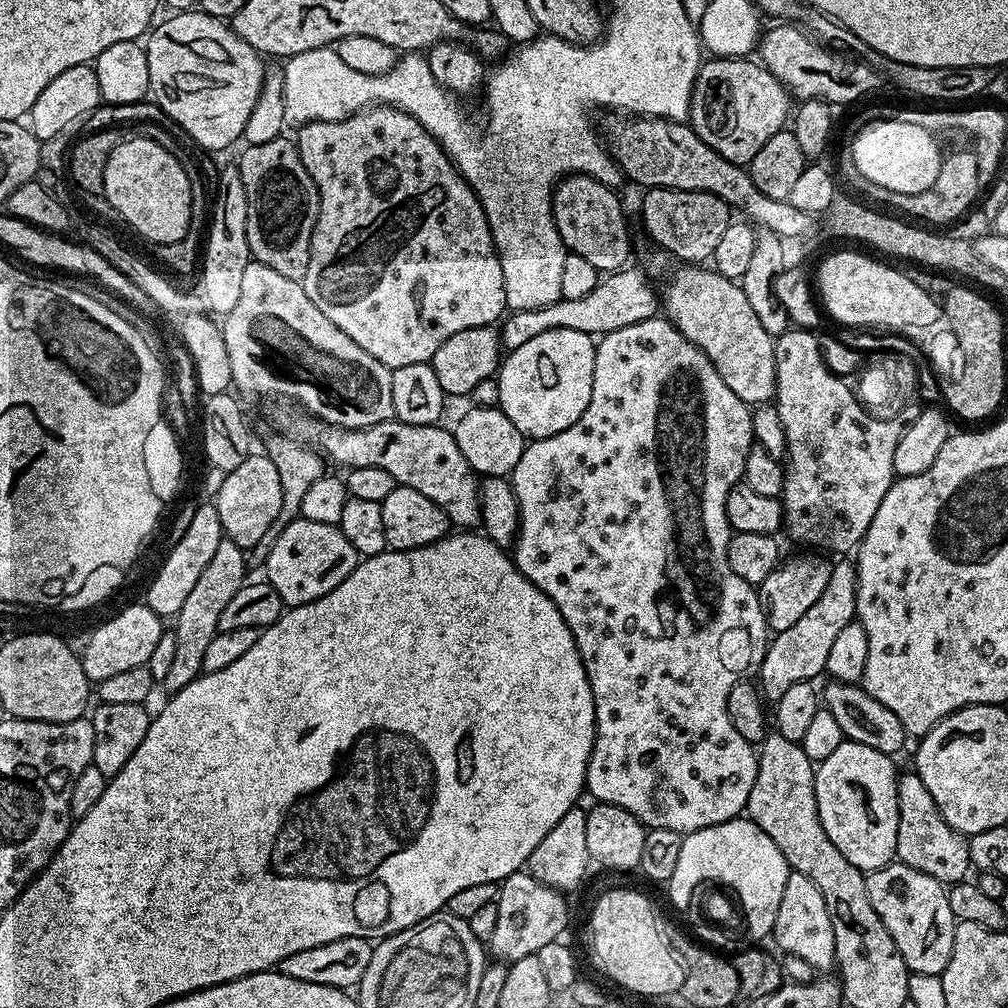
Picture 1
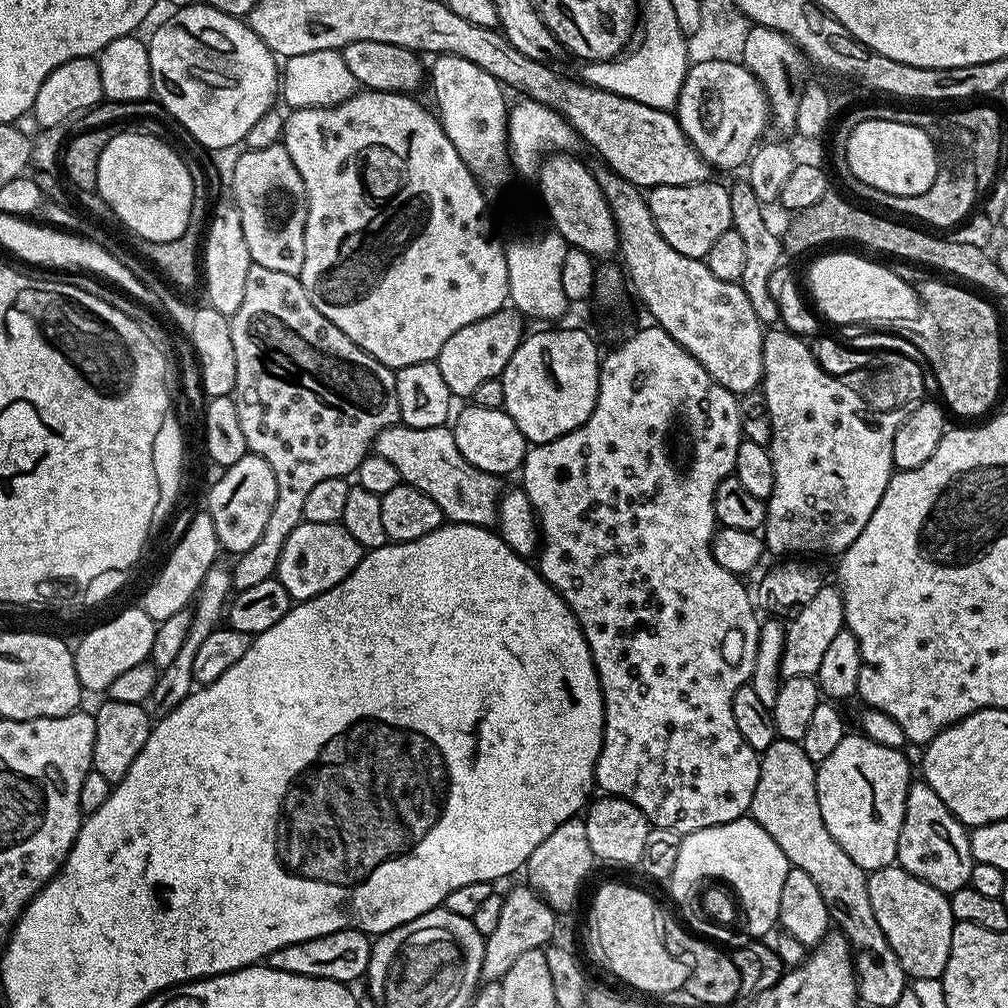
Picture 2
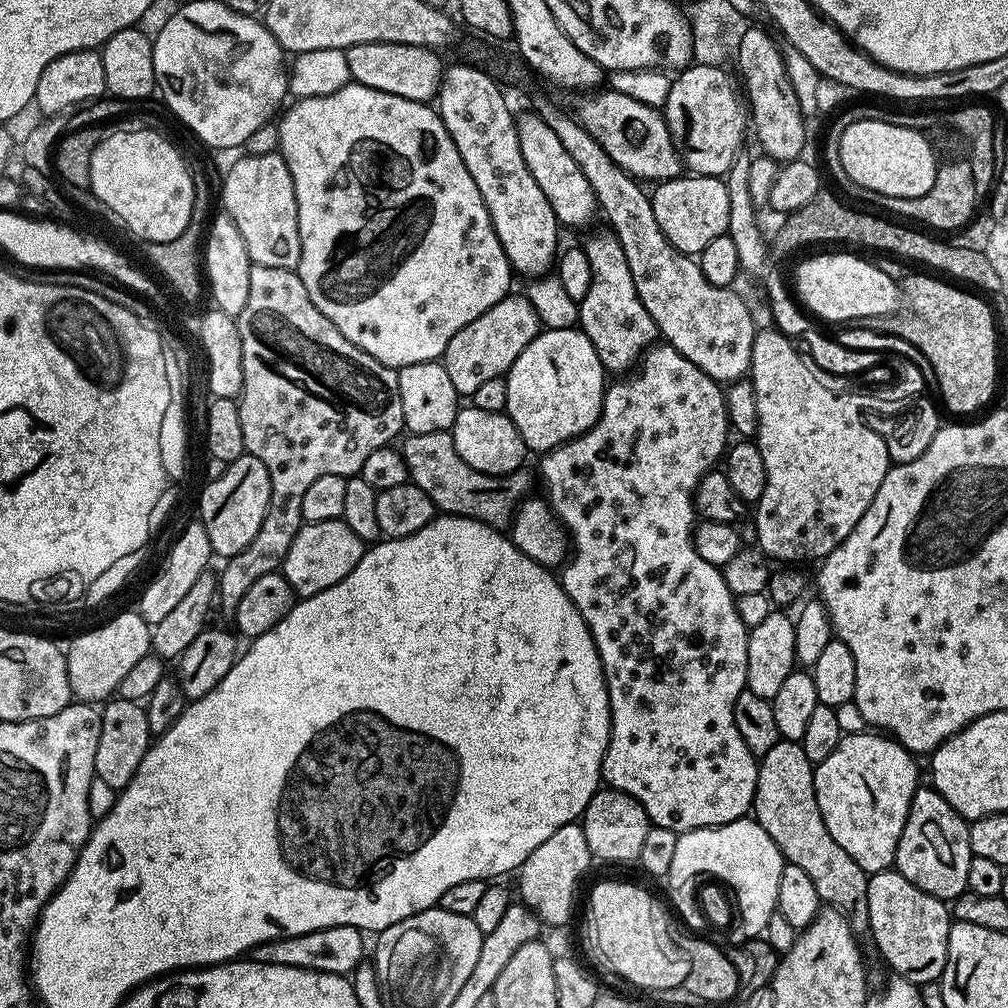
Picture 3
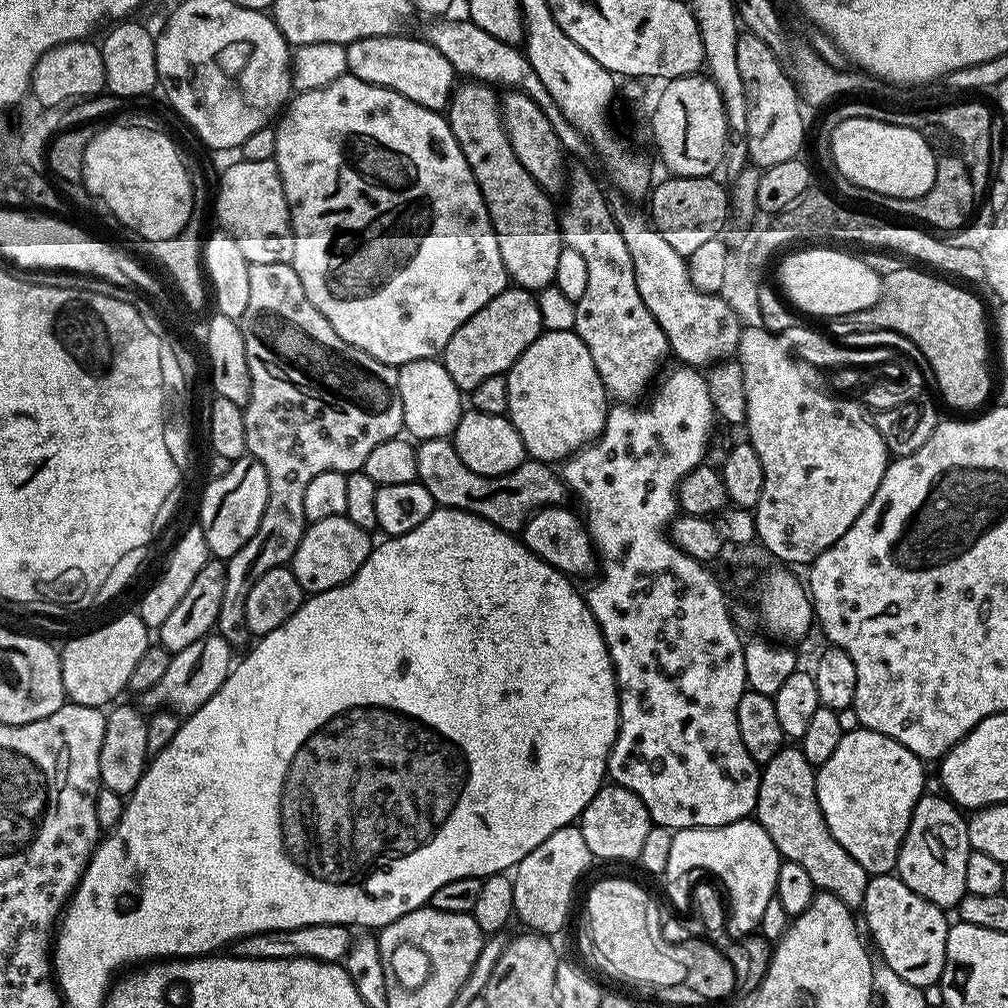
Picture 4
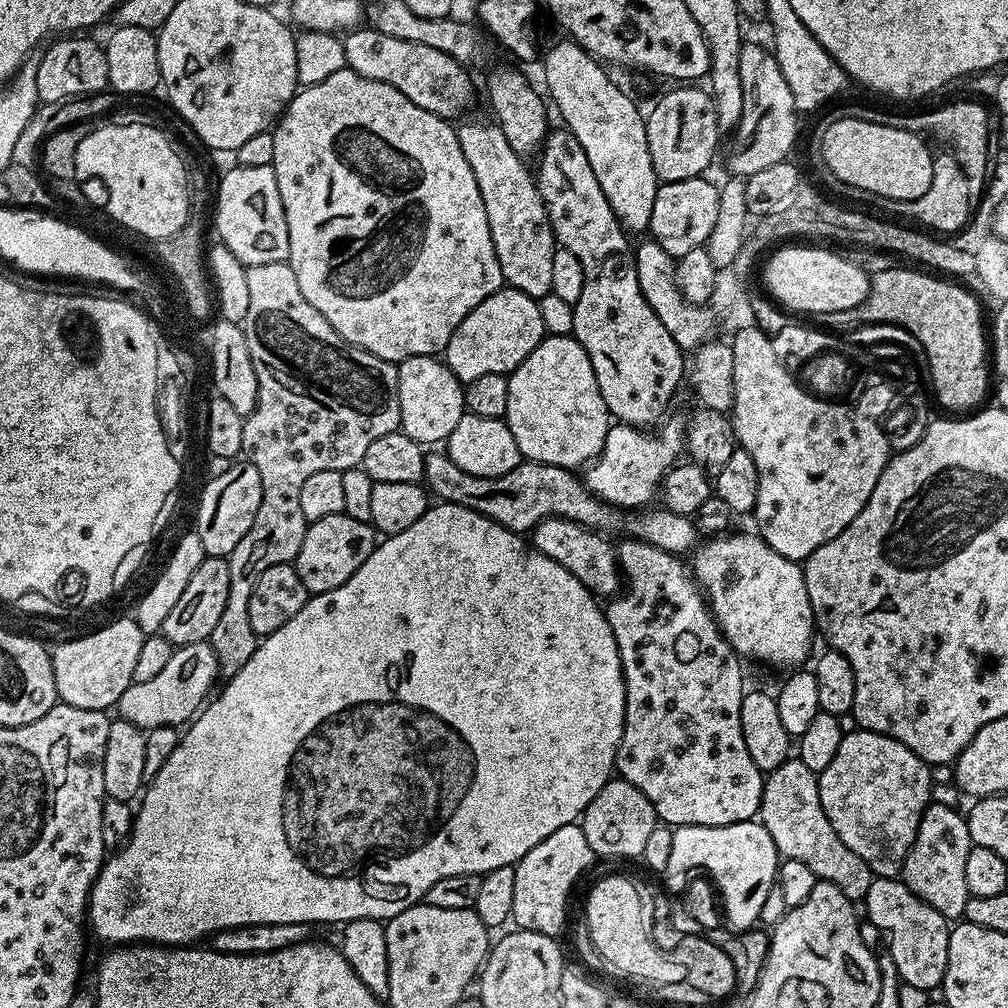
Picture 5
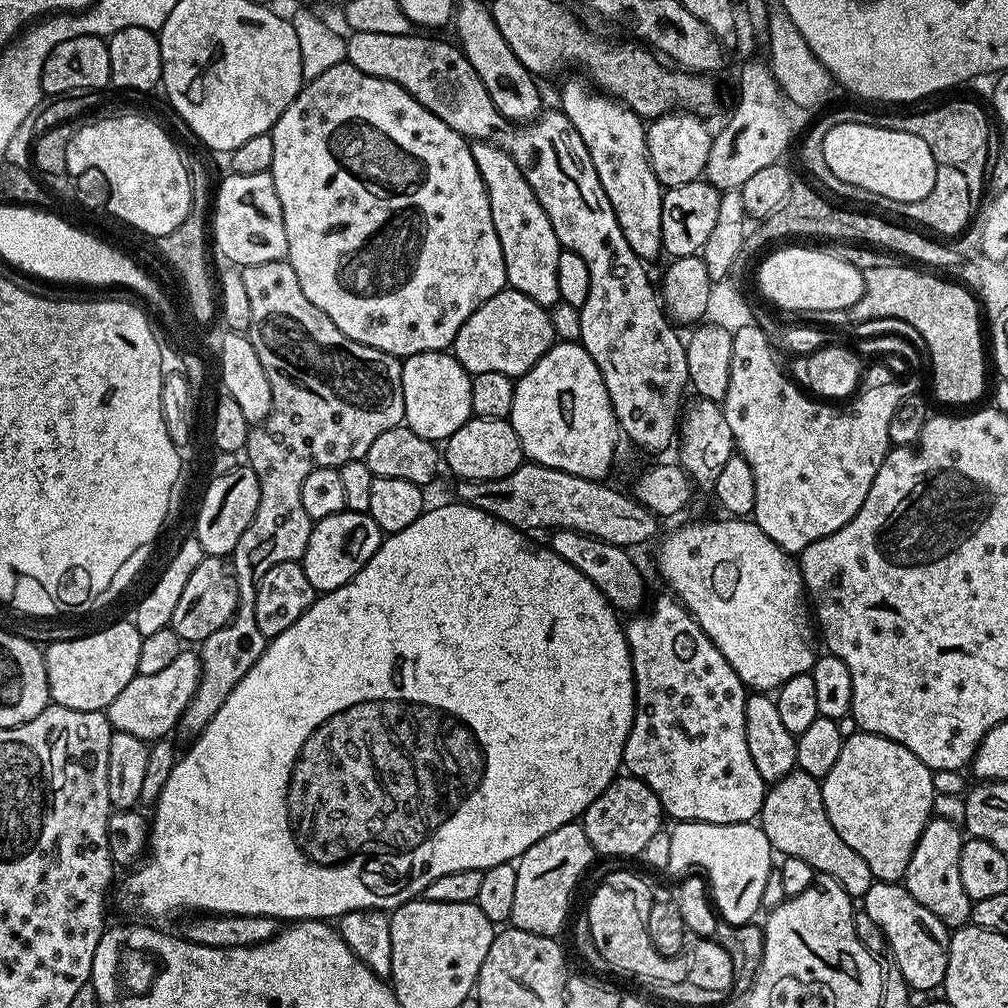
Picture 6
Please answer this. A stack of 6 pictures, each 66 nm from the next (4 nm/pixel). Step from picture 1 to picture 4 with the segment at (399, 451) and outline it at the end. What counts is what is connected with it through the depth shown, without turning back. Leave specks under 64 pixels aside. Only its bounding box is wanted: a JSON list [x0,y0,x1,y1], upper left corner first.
[416,438,565,533]

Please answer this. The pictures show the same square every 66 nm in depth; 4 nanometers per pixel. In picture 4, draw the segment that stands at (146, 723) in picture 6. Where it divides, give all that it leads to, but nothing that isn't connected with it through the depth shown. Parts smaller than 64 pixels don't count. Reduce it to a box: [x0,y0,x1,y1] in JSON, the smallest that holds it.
[142,634,234,714]

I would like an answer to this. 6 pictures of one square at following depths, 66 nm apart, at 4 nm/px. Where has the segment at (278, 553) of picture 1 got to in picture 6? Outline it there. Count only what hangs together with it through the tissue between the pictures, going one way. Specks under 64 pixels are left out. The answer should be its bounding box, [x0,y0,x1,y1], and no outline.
[303,512,382,593]

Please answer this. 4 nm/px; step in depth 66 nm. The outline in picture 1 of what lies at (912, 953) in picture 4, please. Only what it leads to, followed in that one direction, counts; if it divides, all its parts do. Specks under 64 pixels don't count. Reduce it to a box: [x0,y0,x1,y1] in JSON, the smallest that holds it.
[864,862,958,977]

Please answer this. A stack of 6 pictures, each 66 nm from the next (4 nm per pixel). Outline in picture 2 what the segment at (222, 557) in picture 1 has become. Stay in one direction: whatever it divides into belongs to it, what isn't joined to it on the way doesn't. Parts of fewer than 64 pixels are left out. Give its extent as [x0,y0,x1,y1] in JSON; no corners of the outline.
[150,566,234,717]

